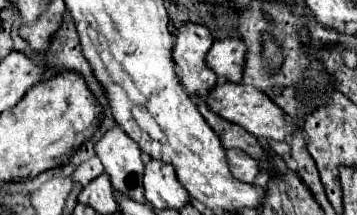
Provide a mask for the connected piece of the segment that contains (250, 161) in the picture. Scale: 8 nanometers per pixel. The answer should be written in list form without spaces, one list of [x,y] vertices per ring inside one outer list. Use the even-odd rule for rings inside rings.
[[[226,149],[226,157],[232,169],[232,175],[240,181],[246,183],[254,183],[258,173],[260,173],[260,165],[256,165],[256,159],[250,157],[248,153],[240,151],[240,149]]]

